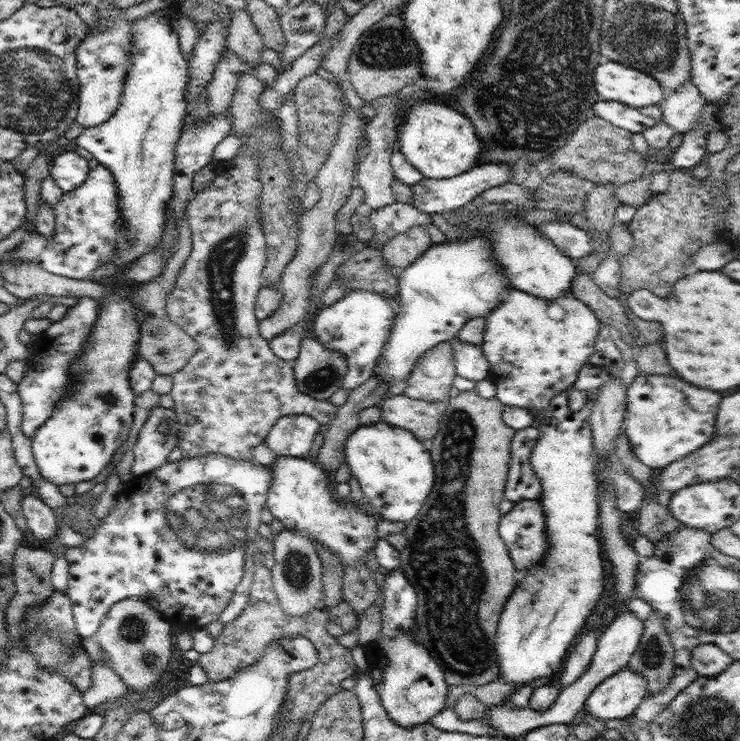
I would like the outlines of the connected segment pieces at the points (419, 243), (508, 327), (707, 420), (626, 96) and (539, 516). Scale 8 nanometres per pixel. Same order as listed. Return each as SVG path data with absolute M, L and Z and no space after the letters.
M422 226L410 227L383 244L385 263L402 271L432 245L428 231Z
M509 288L496 309L486 316L484 342L481 344L490 366L488 377L497 388L496 398L503 405L540 410L560 392L574 389L572 383L578 380L578 373L594 352L600 323L596 313L572 293L558 299L544 299Z
M638 375L627 388L627 405L621 430L628 434L632 450L646 466L651 469L663 469L675 460L688 456L713 439L720 400L722 400L720 392L696 388L680 378L674 378L674 376Z
M619 62L598 64L594 72L594 88L604 100L614 100L631 107L660 105L666 92L647 73Z
M535 500L516 502L512 510L501 516L499 535L509 548L518 575L541 564L548 548L541 503Z

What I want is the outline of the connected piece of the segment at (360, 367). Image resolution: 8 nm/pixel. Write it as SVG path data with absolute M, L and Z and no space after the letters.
M354 290L336 303L324 307L312 320L312 334L320 339L324 347L334 351L340 351L344 355L348 372L344 376L342 388L350 391L356 389L375 373L384 344L388 340L388 334L392 330L392 324L396 320L396 307L391 300L376 292L366 290Z

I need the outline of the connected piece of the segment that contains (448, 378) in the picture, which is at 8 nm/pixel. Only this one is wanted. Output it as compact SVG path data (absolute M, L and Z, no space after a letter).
M451 341L438 343L424 352L407 377L404 394L432 403L443 399L448 401L452 380L457 375L454 357Z

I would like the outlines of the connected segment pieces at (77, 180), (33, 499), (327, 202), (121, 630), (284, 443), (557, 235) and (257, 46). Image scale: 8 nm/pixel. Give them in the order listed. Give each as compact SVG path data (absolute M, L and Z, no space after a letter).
M66 152L52 157L50 162L50 176L63 192L78 188L89 173L89 161L77 152Z
M25 491L22 502L23 516L36 540L48 542L60 529L57 511L50 509L34 491Z
M346 105L344 117L336 137L334 147L331 149L328 159L315 176L315 183L320 188L321 197L318 204L300 216L298 227L298 252L290 264L284 269L279 290L283 295L280 306L265 319L259 320L259 332L266 339L270 340L280 336L286 329L300 323L310 308L309 282L313 281L319 268L328 261L329 255L336 244L339 234L336 230L336 214L346 204L351 194L352 180L356 170L356 153L358 148L365 143L364 124L365 118L361 111L350 105Z
M129 597L110 607L96 633L113 669L131 691L147 694L156 690L172 658L173 628L149 602Z
M307 414L284 415L268 431L263 443L278 456L301 457L308 454L319 426Z
M550 220L534 227L540 229L548 239L552 239L552 243L575 263L588 255L594 247L588 233L574 226L570 220Z
M247 6L241 10L231 10L231 24L226 36L227 50L248 63L254 75L256 66L262 63L261 53L264 46L263 39L253 26Z

